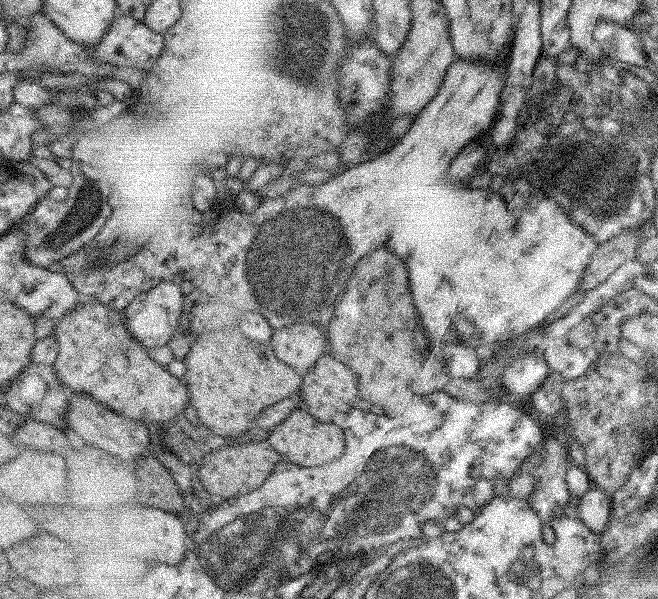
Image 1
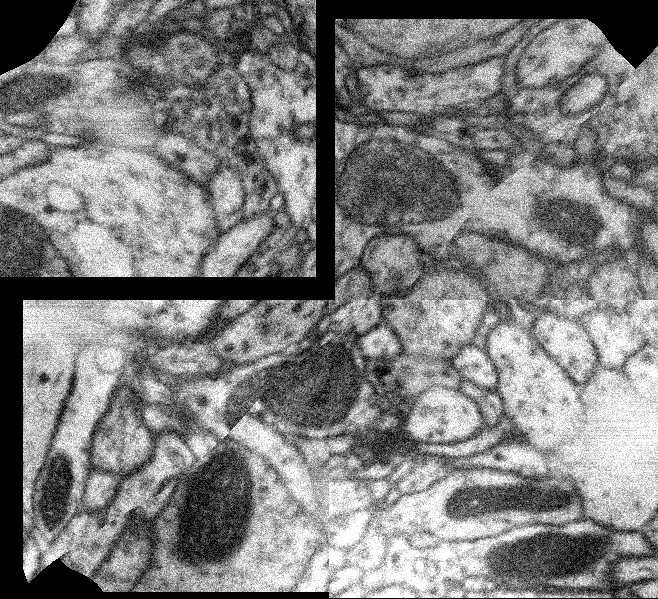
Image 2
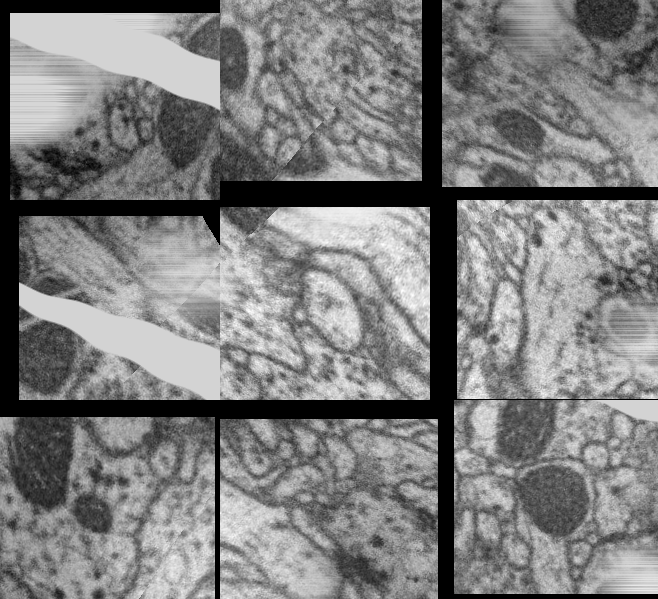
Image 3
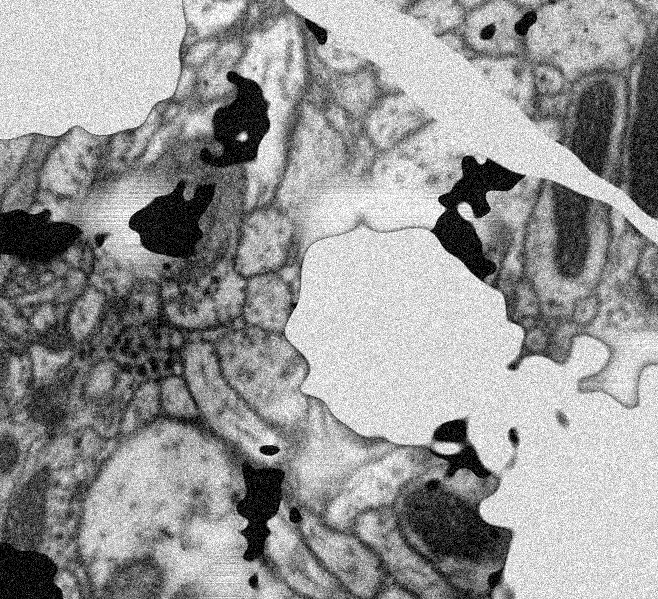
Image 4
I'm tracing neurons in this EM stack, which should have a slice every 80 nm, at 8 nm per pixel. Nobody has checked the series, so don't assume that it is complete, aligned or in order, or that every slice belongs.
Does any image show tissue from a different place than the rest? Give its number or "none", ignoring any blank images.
3

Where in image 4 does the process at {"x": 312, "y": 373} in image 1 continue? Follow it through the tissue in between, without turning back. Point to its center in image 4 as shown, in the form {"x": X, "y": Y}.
{"x": 267, "y": 302}

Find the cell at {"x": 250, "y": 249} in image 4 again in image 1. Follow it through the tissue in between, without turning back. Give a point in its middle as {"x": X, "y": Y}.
{"x": 306, "y": 442}

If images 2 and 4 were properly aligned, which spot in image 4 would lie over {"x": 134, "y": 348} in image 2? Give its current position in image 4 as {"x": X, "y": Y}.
{"x": 288, "y": 538}

